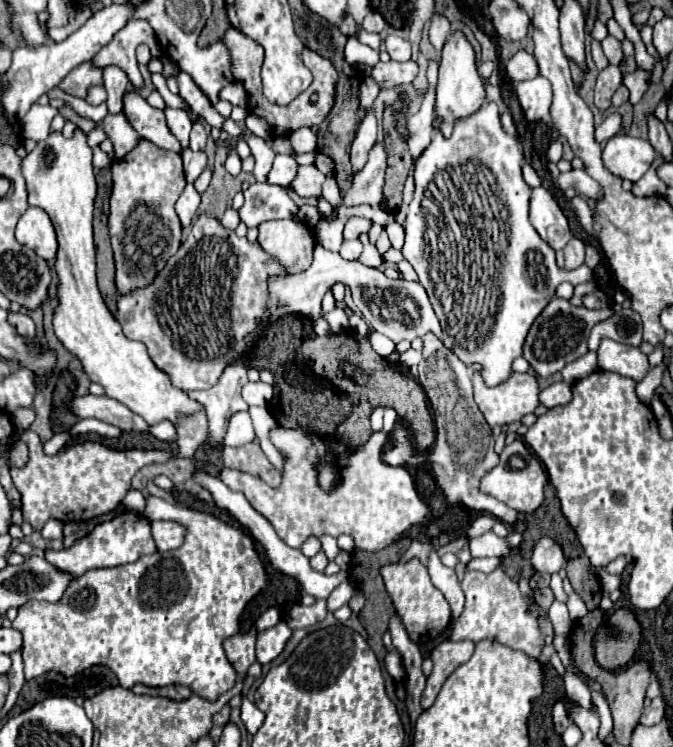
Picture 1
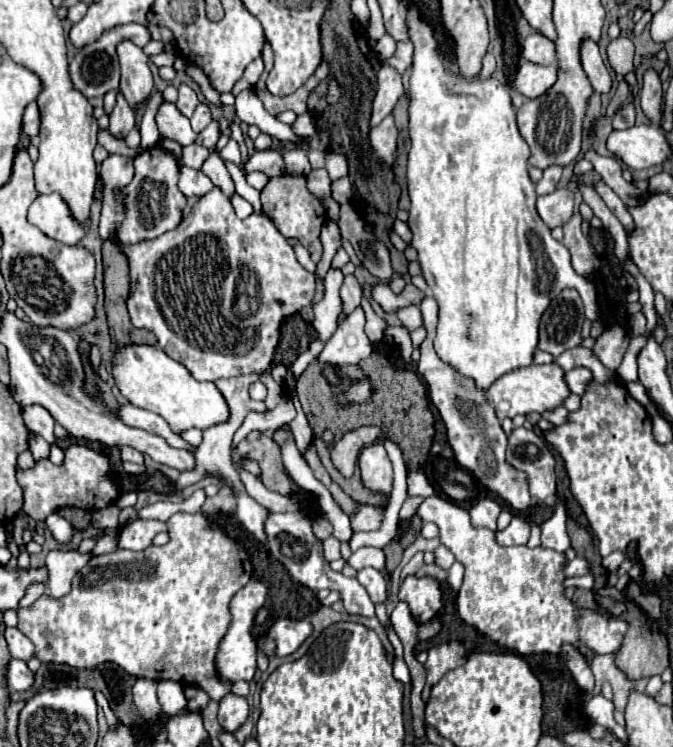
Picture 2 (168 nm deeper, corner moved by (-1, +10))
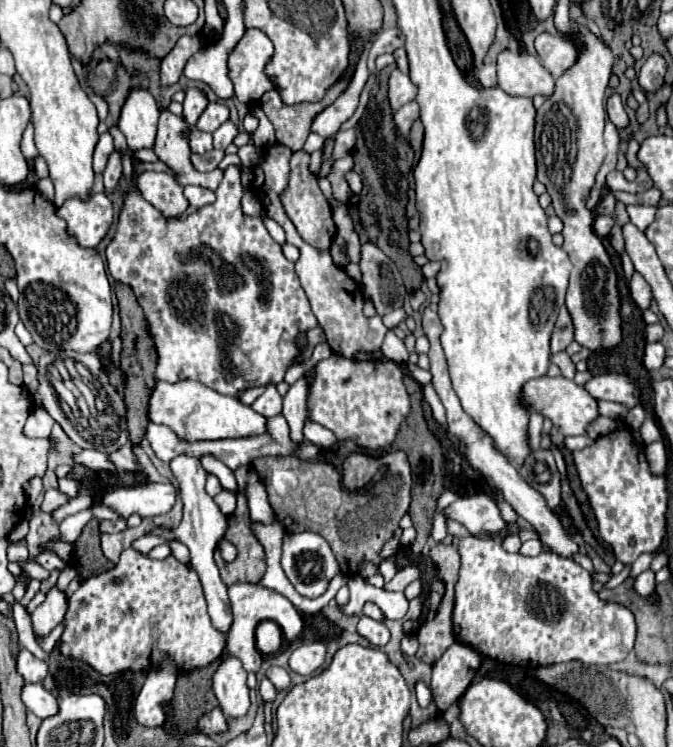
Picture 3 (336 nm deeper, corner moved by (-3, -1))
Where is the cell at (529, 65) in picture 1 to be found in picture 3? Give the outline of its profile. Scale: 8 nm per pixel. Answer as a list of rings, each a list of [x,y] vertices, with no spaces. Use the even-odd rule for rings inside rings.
[[[541,33],[535,39],[535,51],[541,59],[541,65],[555,79],[563,75],[563,71],[567,71],[571,63],[575,63],[575,55],[577,55],[577,47],[571,39],[563,35],[549,35],[549,33]]]

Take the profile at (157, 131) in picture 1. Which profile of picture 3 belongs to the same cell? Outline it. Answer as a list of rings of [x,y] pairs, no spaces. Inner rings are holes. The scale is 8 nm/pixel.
[[[195,129],[195,131],[185,131],[185,137],[193,153],[205,153],[211,149],[211,133],[203,133]]]

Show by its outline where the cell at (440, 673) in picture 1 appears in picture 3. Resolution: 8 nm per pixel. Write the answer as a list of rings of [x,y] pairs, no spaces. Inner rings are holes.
[[[453,643],[441,655],[441,659],[433,665],[431,675],[433,703],[439,713],[447,711],[447,707],[451,707],[451,703],[459,699],[459,695],[467,689],[479,667],[479,655],[473,649],[459,643]]]

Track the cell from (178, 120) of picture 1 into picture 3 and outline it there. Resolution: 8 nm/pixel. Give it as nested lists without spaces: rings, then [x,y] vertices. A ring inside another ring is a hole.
[[[187,89],[185,91],[185,101],[183,101],[183,119],[187,125],[195,125],[203,109],[207,107],[207,97],[199,89]]]

